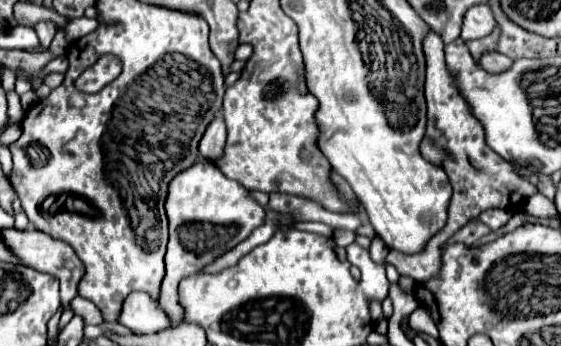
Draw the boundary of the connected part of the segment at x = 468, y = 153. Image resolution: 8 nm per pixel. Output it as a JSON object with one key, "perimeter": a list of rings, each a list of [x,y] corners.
{"perimeter":[[[429,29],[423,39],[423,53],[427,63],[427,81],[425,81],[425,97],[427,97],[427,135],[447,151],[451,151],[449,163],[445,163],[445,171],[451,179],[453,187],[453,199],[449,205],[449,219],[447,227],[437,233],[427,249],[419,255],[401,255],[399,251],[389,251],[385,257],[385,264],[391,264],[399,275],[407,275],[415,281],[427,281],[433,275],[439,273],[441,267],[441,243],[447,241],[457,229],[467,225],[471,219],[475,219],[479,213],[487,209],[513,209],[519,203],[523,203],[527,197],[537,193],[537,189],[521,179],[513,167],[503,161],[495,151],[491,151],[485,143],[485,133],[481,123],[473,117],[469,103],[461,95],[461,91],[455,85],[455,79],[451,71],[445,65],[443,57],[443,39]]]}

